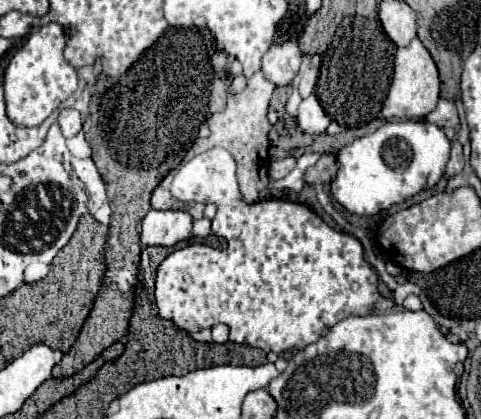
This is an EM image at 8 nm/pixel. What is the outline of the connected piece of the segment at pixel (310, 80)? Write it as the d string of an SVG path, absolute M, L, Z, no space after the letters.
M317 55L303 59L303 65L299 69L299 85L297 85L303 99L309 97L315 89L315 83L319 77L319 65L321 65L321 59Z

